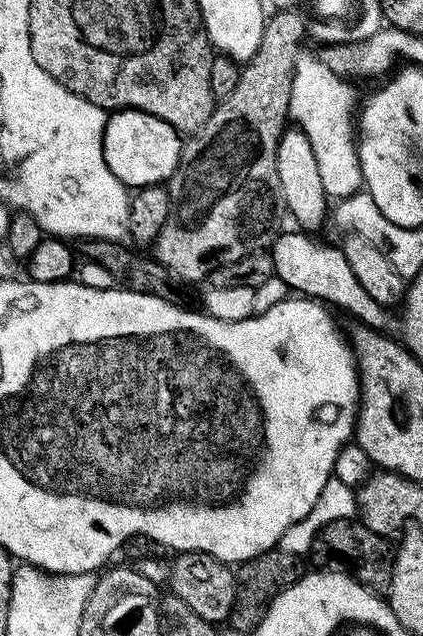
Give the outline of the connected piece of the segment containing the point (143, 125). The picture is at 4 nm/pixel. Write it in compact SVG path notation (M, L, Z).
M119 109L107 118L102 148L104 161L115 177L127 188L139 189L165 184L165 179L178 170L183 140L180 132L168 121L152 117L143 111Z

